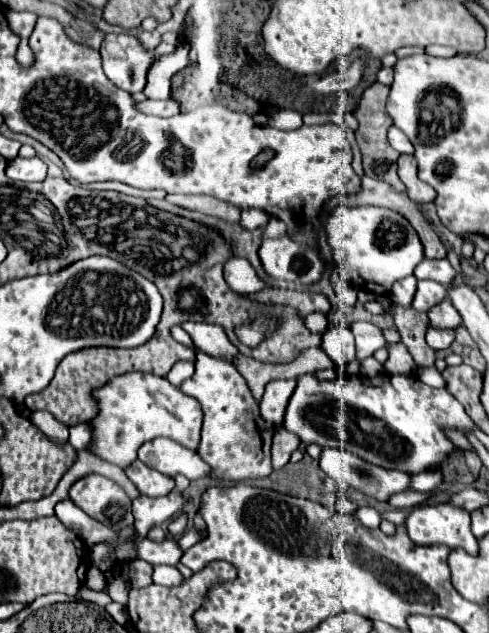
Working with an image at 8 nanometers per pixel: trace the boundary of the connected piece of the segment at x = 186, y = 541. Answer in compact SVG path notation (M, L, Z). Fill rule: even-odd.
M188 530L188 532L184 532L176 542L178 542L178 546L180 546L182 550L186 550L186 548L194 546L198 540L200 540L200 534L198 534L196 530Z

